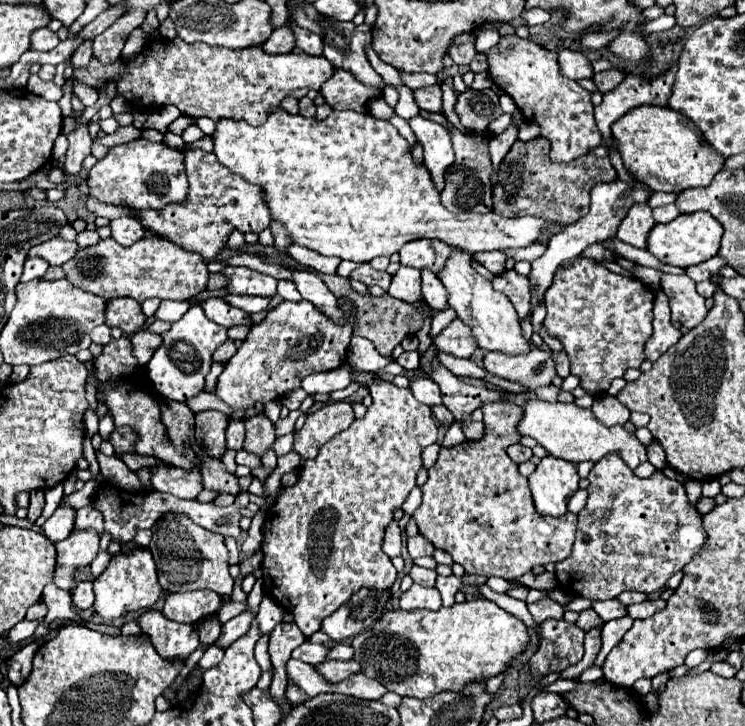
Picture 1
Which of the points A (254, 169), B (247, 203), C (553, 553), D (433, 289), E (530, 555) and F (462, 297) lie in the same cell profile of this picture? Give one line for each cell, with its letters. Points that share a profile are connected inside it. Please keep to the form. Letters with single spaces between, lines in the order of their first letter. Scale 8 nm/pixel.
A
B
C E
D
F

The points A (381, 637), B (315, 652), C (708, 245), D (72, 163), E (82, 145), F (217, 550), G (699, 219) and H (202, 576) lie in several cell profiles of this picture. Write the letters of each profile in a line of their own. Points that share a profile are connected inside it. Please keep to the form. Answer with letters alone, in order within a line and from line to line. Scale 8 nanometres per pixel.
A
B
C G
D E
F H

